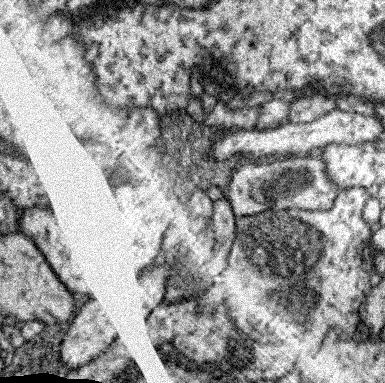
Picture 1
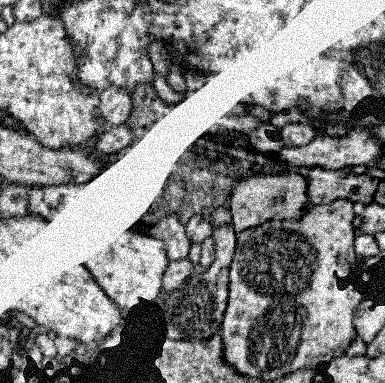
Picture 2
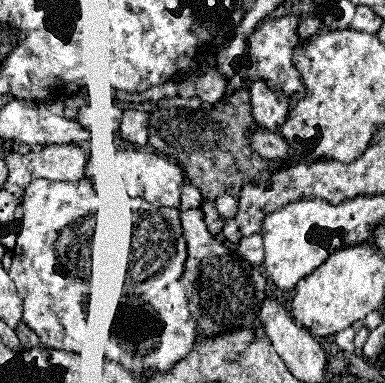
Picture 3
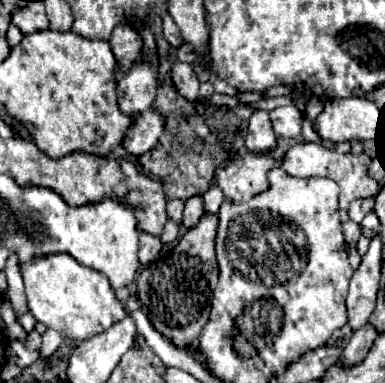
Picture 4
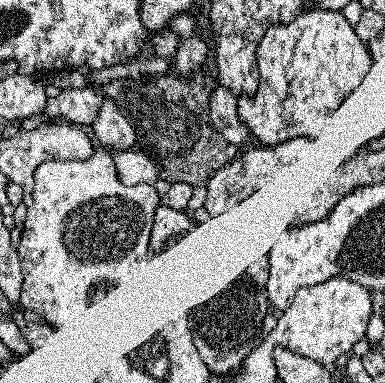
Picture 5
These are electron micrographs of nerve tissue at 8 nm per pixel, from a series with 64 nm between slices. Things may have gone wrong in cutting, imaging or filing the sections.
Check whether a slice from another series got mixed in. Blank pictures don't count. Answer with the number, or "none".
none

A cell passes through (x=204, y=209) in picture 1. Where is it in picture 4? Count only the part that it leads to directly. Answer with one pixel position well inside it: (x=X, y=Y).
(x=174, y=207)

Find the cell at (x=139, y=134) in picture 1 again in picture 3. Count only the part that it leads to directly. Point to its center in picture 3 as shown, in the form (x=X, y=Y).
(x=270, y=108)

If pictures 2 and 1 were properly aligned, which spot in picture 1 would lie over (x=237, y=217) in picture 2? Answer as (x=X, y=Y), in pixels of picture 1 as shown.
(x=236, y=200)

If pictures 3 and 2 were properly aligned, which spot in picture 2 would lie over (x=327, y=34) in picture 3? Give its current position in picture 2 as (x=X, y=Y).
(x=62, y=21)

